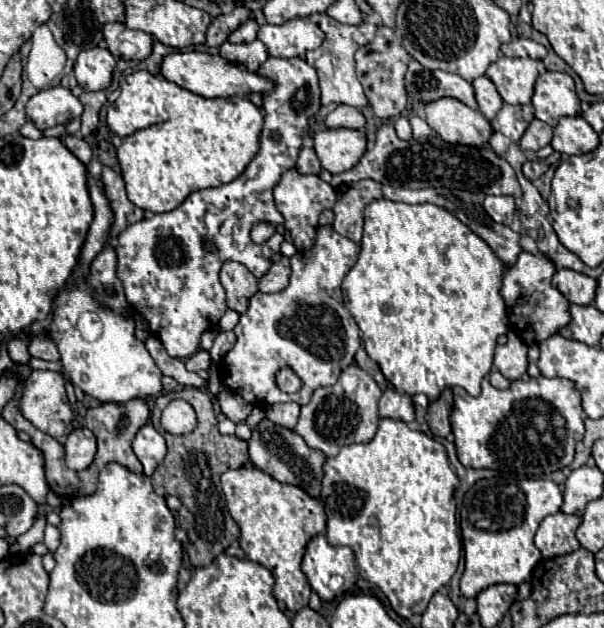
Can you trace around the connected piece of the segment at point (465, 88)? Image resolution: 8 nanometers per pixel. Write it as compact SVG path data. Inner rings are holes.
M416 60L408 64L406 72L406 90L410 100L422 108L426 100L436 100L438 96L454 96L462 100L470 108L478 108L474 88L468 80L460 78L458 74L450 74L444 70L428 70Z

